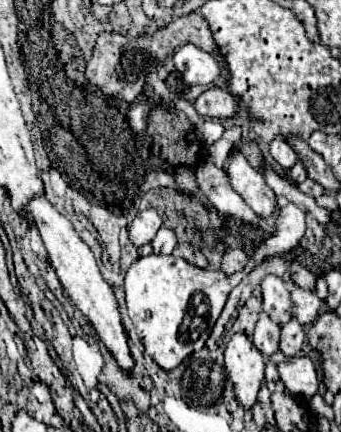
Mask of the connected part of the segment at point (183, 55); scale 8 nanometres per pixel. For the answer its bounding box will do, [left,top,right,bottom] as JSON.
[175,44,219,86]

